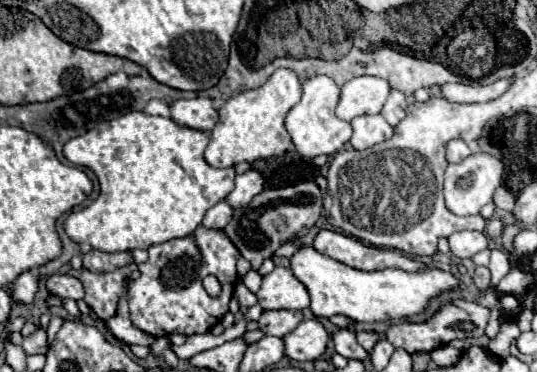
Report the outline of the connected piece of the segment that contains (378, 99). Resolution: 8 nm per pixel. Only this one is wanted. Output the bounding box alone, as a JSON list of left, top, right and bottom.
[335,76,389,122]

